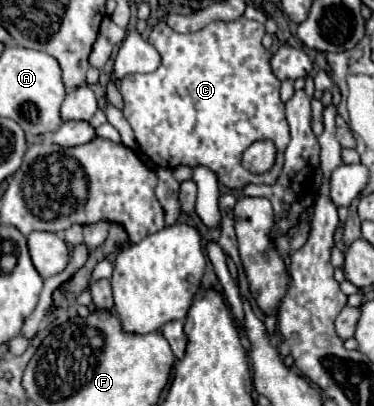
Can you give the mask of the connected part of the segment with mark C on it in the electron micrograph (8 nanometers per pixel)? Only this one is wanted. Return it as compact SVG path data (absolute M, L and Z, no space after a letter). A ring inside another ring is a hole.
M239 17L239 19L229 21L229 23L225 23L225 21L211 21L211 23L205 25L201 31L185 33L185 35L173 31L173 29L171 29L167 23L163 23L163 21L157 23L157 25L151 29L149 43L153 43L155 49L157 49L159 55L161 55L161 65L159 65L159 69L153 71L153 73L147 73L147 75L133 73L133 75L123 77L121 83L119 83L119 91L121 91L123 103L125 103L123 115L125 115L125 119L129 121L131 129L133 129L133 133L135 133L135 139L137 139L137 143L139 143L139 147L141 147L141 151L143 151L157 167L175 169L175 167L179 167L179 165L189 165L189 167L203 165L203 167L209 167L211 171L215 171L217 177L219 177L219 181L221 181L223 185L227 185L229 189L243 189L243 187L249 185L249 183L273 185L273 183L277 181L277 177L279 177L279 173L281 173L281 167L283 167L283 151L285 151L285 147L287 147L287 143L289 143L289 125L287 125L287 121L285 121L283 103L281 103L281 99L279 99L279 85L281 85L281 83L279 83L277 77L271 73L271 67L269 67L269 57L271 57L271 55L269 55L269 51L261 45L263 35L265 35L265 25L261 25L261 23L257 23L257 21L249 21L249 19L245 19L245 17ZM255 141L273 141L275 147L277 147L275 165L273 165L269 171L261 173L261 175L253 175L253 173L249 173L249 171L241 165L241 153L243 153L243 149L247 149L247 147L249 147L251 143L255 143Z

